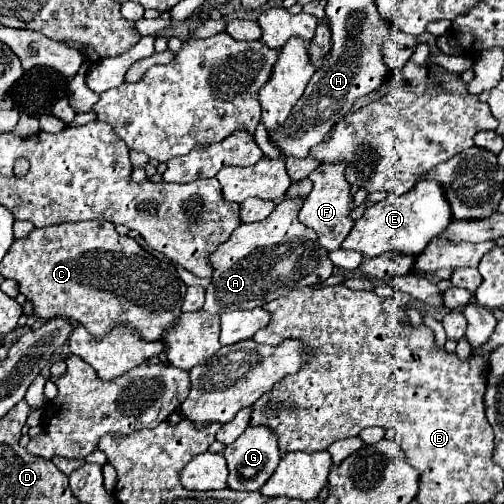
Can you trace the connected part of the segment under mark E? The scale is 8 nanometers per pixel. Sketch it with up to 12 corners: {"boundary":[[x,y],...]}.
{"boundary":[[421,179],[367,207],[343,249],[417,255],[451,223],[443,187]]}

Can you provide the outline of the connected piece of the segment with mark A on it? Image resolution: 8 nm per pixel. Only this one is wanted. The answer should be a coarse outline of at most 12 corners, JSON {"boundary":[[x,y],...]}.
{"boundary":[[303,199],[209,255],[207,313],[255,309],[333,273]]}

